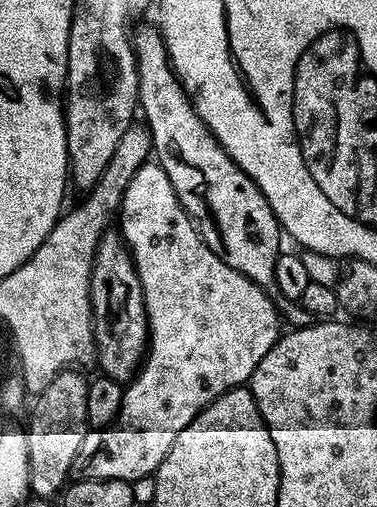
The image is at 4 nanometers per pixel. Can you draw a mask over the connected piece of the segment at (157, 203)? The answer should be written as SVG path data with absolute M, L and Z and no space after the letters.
M147 162L143 166L139 166L139 170L135 170L135 176L131 178L131 182L127 182L127 190L121 199L119 220L120 216L121 239L129 250L129 257L133 260L137 281L141 284L141 297L145 303L147 351L144 353L137 375L124 385L125 393L116 421L108 428L94 428L85 433L83 446L79 446L79 454L75 454L75 462L69 471L73 480L128 480L132 482L144 476L153 476L165 455L171 450L175 438L179 438L179 430L183 430L204 408L213 400L219 399L225 392L229 392L232 388L248 385L252 381L253 371L259 366L259 362L263 362L267 353L277 345L283 332L283 327L281 328L283 320L278 313L274 297L269 297L272 295L255 282L251 282L251 278L239 274L239 270L231 270L231 266L227 266L227 262L223 262L223 258L219 258L219 254L215 254L215 250L211 250L211 246L207 246L207 242L203 242L203 238L199 238L191 218L183 210L183 206L175 194L175 186L171 186L171 178L167 178L167 174L161 169L160 164Z

